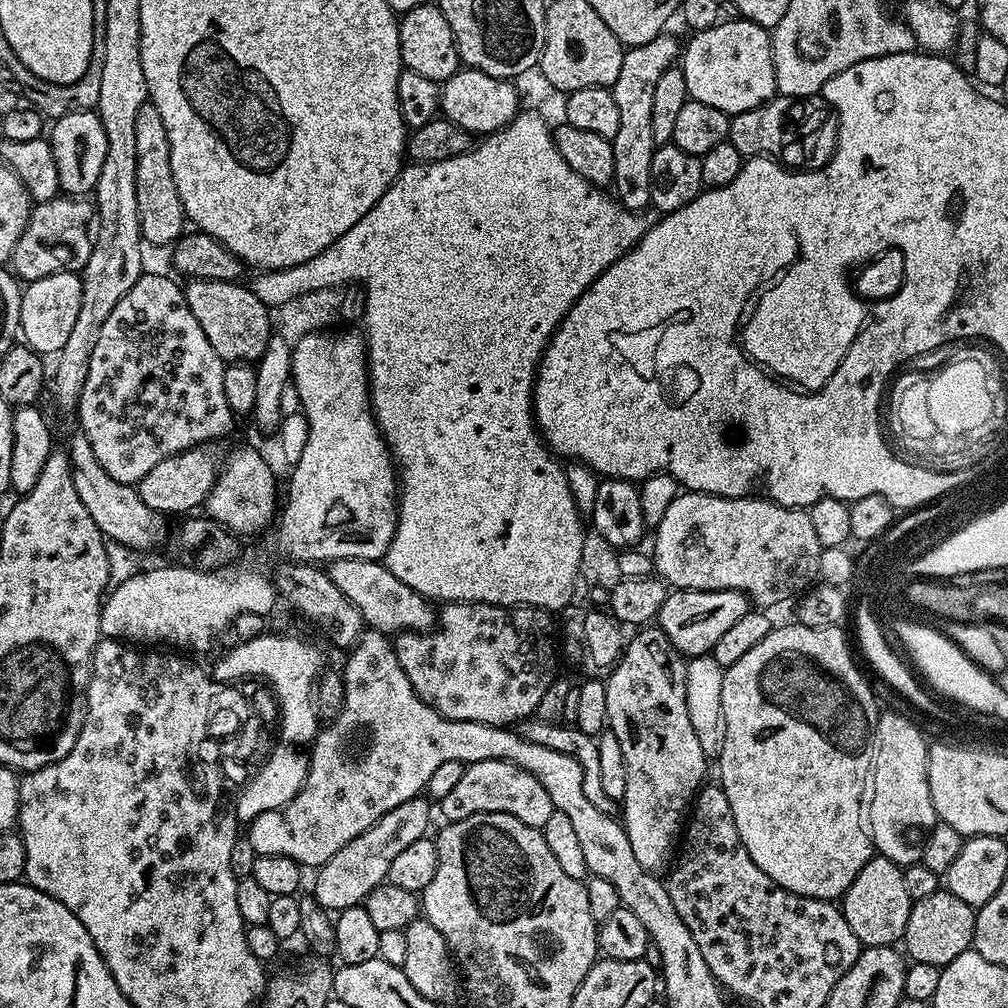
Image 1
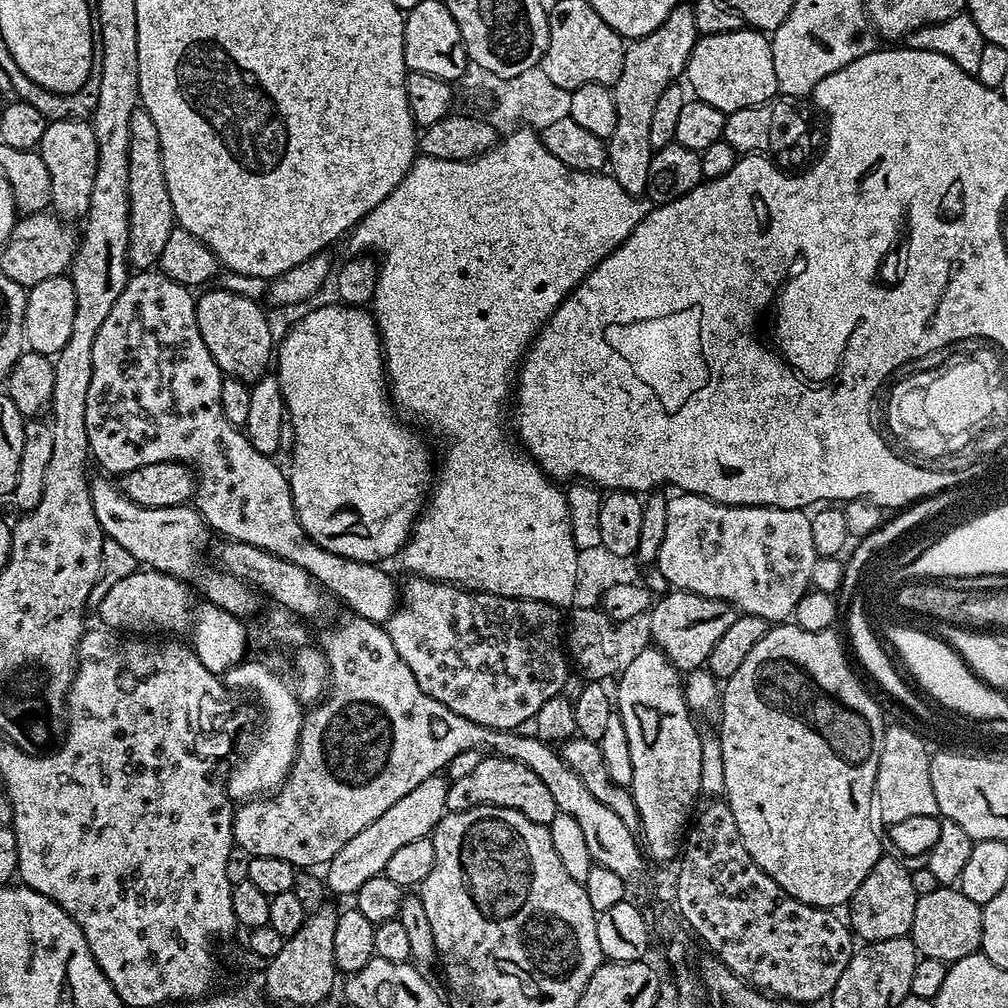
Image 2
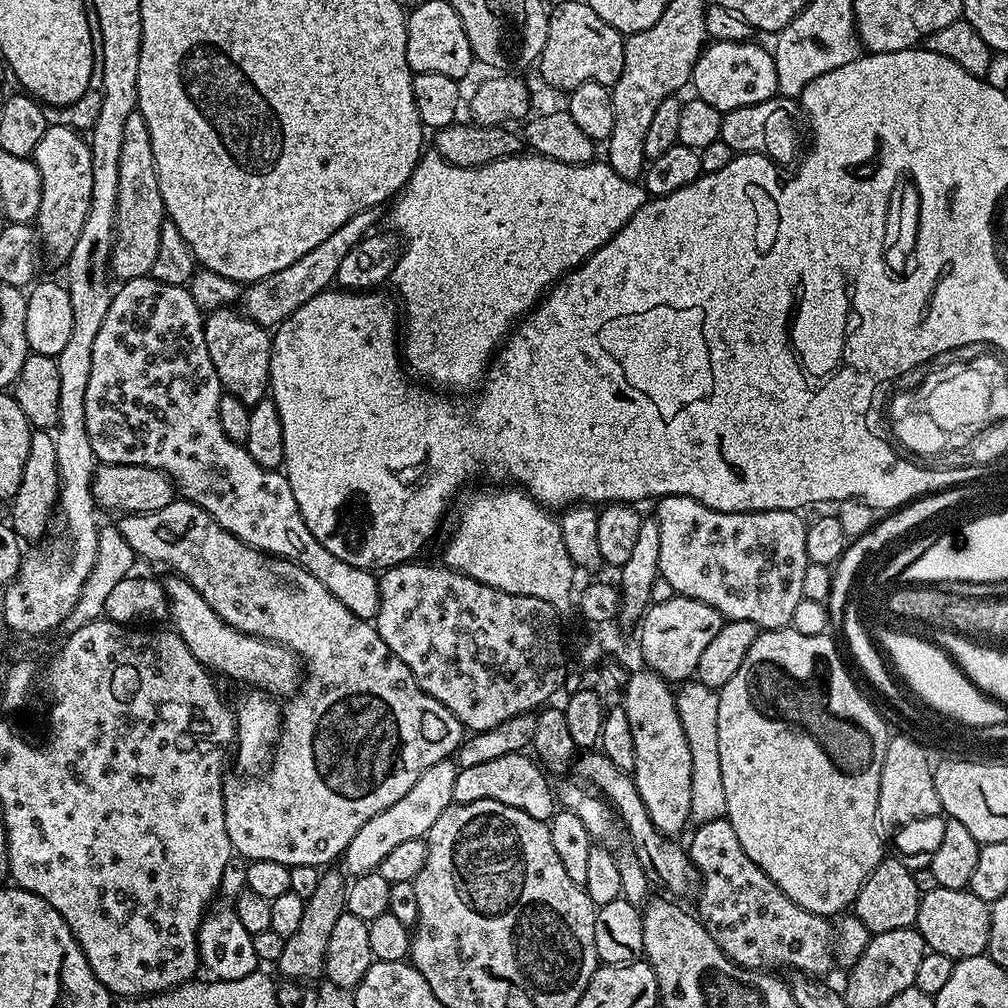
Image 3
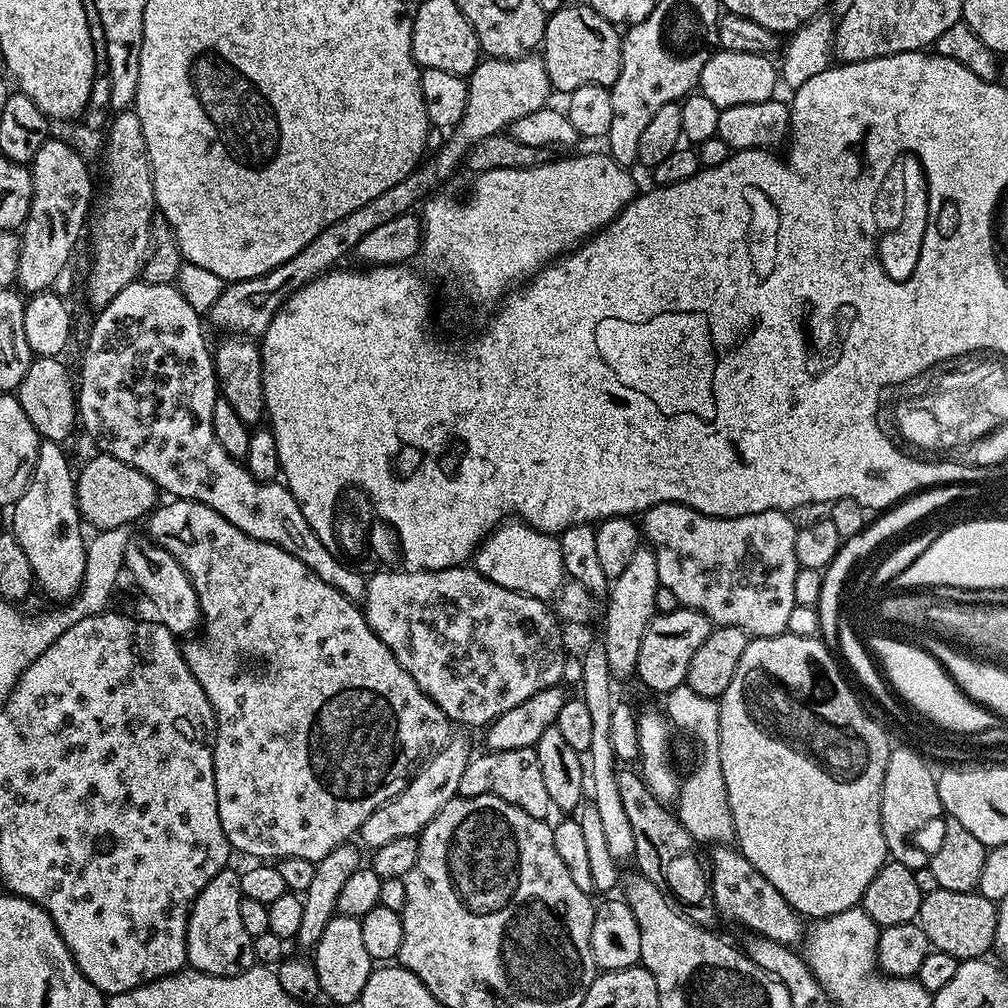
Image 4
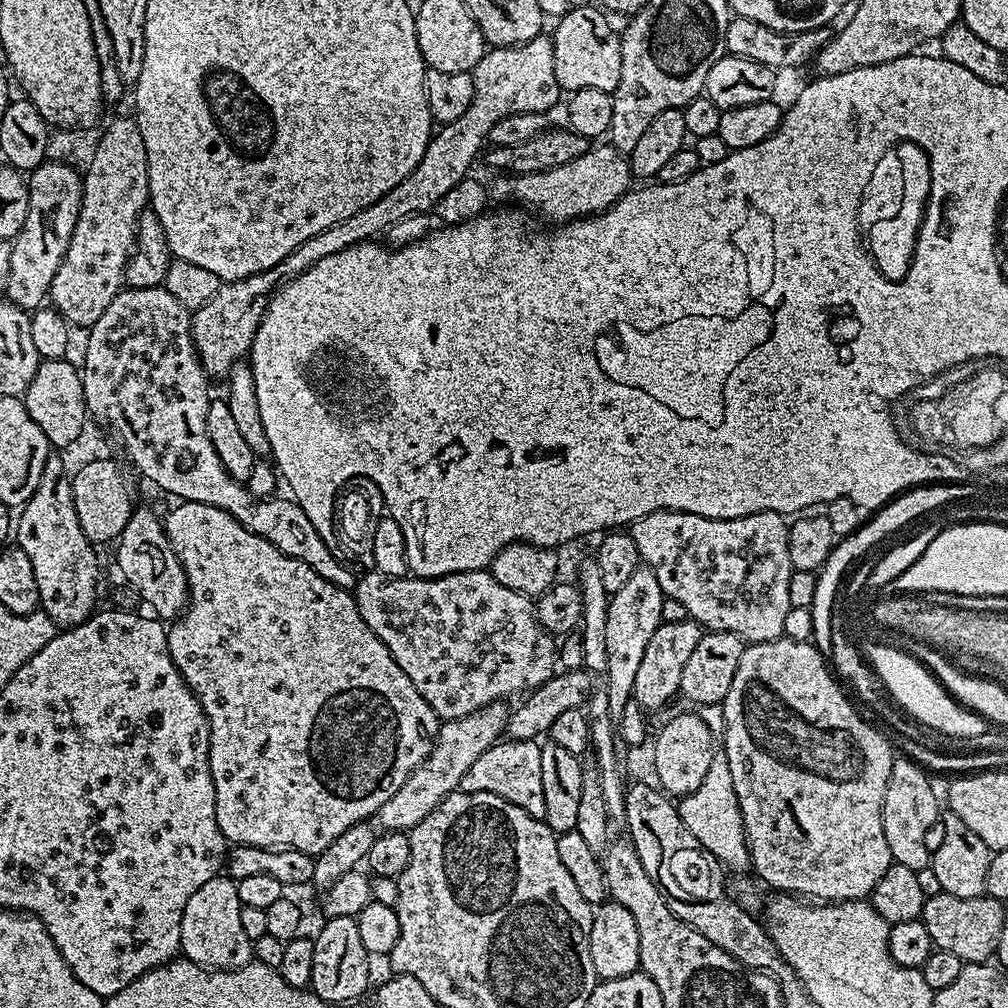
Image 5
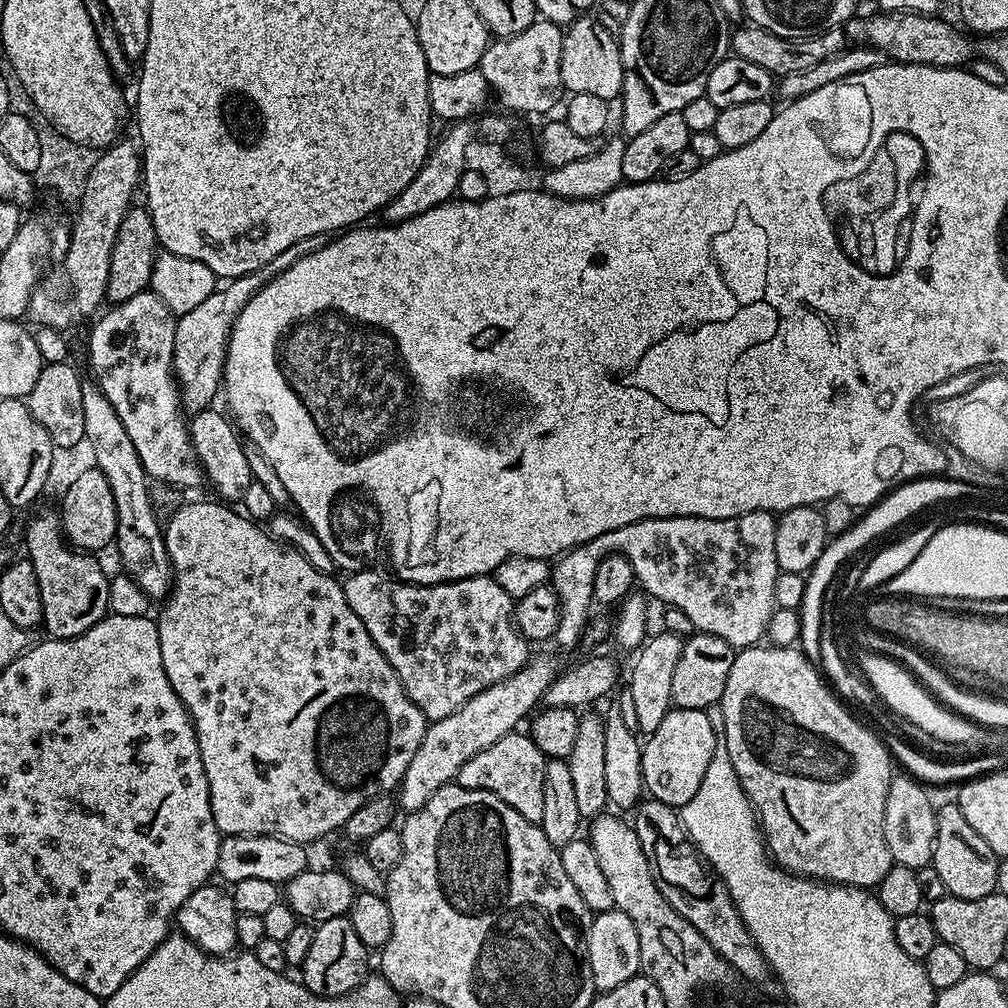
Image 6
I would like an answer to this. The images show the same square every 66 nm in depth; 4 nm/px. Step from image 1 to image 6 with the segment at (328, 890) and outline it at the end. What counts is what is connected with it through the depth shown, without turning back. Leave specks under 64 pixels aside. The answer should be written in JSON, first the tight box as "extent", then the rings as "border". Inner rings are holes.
{"extent":[399,659,557,813],"border":[[[529,659],[517,672],[510,674],[510,678],[474,694],[474,698],[454,710],[454,714],[431,721],[422,738],[422,746],[418,746],[414,758],[410,758],[410,766],[406,766],[406,774],[400,779],[399,807],[405,813],[417,812],[442,786],[455,781],[458,770],[462,770],[462,766],[470,762],[474,754],[486,750],[486,746],[494,746],[498,738],[517,731],[520,723],[524,719],[525,723],[533,715],[557,675],[557,669],[552,669],[550,661]]]}

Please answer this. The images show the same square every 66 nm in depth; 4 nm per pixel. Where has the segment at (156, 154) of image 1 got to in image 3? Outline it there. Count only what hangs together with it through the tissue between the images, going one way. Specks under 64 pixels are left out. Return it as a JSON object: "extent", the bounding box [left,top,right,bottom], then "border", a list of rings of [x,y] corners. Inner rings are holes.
{"extent":[110,110,165,281],"border":[[[137,110],[130,114],[130,118],[126,118],[126,126],[122,129],[122,158],[118,158],[116,240],[112,243],[112,266],[110,269],[111,275],[115,279],[117,276],[117,281],[133,280],[151,273],[154,258],[158,258],[158,242],[165,219],[162,190],[158,190],[158,174],[154,166],[154,146],[150,146],[150,130],[146,130],[146,118],[142,118],[142,114]]]}

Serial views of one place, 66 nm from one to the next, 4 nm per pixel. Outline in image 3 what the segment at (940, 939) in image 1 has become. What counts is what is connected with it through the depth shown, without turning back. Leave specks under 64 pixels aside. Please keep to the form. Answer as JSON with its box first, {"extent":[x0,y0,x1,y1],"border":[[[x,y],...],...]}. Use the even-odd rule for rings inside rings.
{"extent":[914,888,992,961],"border":[[[935,888],[921,895],[914,926],[931,951],[946,954],[951,960],[957,961],[987,953],[991,921],[992,909],[989,901],[978,898],[978,894],[969,892],[967,888]]]}

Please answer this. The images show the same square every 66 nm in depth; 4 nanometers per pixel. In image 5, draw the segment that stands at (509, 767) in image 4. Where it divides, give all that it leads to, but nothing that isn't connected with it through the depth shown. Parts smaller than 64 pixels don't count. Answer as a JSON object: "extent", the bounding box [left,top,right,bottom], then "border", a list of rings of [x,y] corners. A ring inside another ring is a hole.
{"extent":[461,738,546,820],"border":[[[504,738],[486,754],[481,754],[474,766],[462,774],[461,792],[489,792],[530,814],[539,820],[546,814],[546,802],[542,791],[542,750],[536,740]]]}

